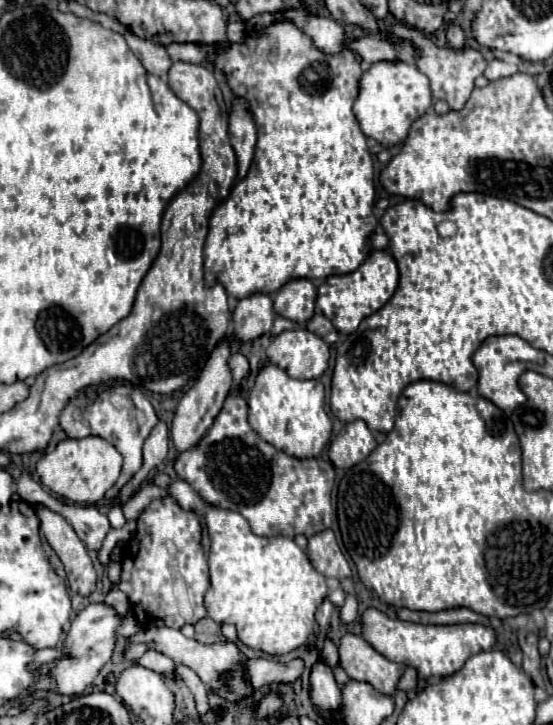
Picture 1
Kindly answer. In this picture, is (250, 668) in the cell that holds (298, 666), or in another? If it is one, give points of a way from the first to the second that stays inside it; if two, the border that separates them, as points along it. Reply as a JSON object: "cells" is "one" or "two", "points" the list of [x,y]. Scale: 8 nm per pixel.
{"cells":"one","points":[[275,670]]}

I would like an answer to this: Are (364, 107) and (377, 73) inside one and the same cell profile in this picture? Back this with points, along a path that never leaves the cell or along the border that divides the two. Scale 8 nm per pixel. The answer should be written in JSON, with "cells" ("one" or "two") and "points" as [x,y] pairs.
{"cells":"one","points":[[372,90]]}

